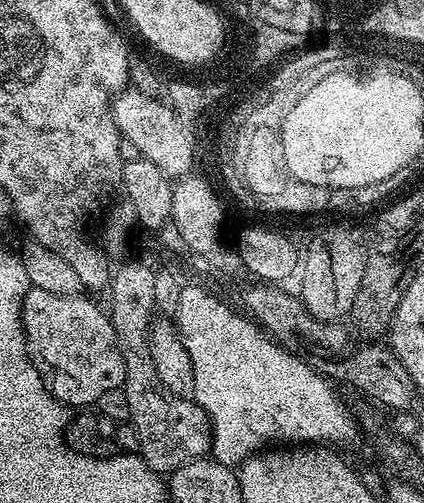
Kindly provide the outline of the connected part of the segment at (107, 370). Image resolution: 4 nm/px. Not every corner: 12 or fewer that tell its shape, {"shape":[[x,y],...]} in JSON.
{"shape":[[32,288],[28,357],[68,408],[124,385],[112,319]]}

